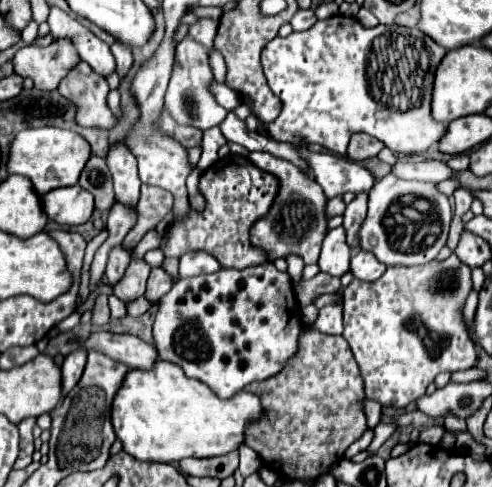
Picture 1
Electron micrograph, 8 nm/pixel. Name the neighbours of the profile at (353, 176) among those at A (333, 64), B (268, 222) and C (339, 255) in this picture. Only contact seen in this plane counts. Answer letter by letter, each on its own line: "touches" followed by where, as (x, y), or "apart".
A: touches (337, 154)
B: touches (320, 186)
C: apart

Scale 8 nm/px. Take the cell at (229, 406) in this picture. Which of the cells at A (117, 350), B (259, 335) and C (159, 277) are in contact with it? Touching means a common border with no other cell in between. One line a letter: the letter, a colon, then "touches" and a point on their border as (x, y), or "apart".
A: touches (145, 369)
B: touches (199, 380)
C: apart

